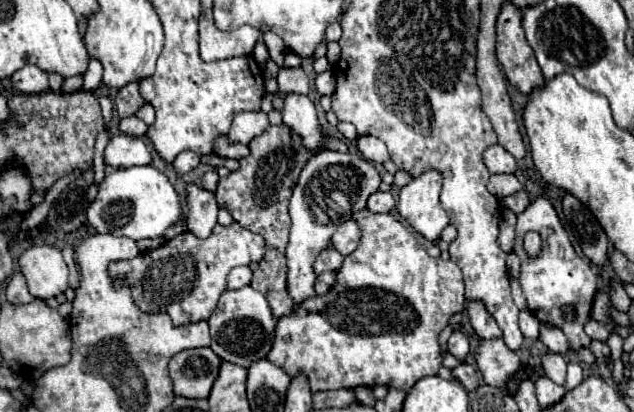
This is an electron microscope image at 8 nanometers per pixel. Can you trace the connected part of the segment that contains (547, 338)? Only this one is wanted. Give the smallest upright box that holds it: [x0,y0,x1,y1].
[539,323,569,353]

